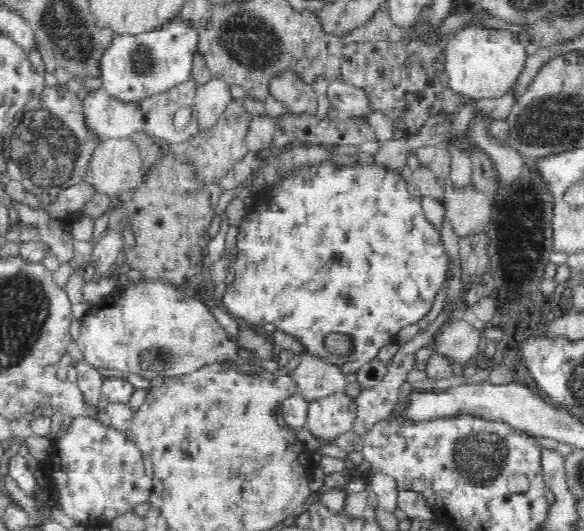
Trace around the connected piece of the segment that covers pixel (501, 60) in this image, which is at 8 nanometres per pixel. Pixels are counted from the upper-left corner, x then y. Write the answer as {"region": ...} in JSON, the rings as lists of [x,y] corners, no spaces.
{"region":[[[468,25],[442,37],[440,43],[447,86],[464,99],[502,97],[515,84],[514,80],[517,80],[527,59],[524,43],[506,30]]]}

